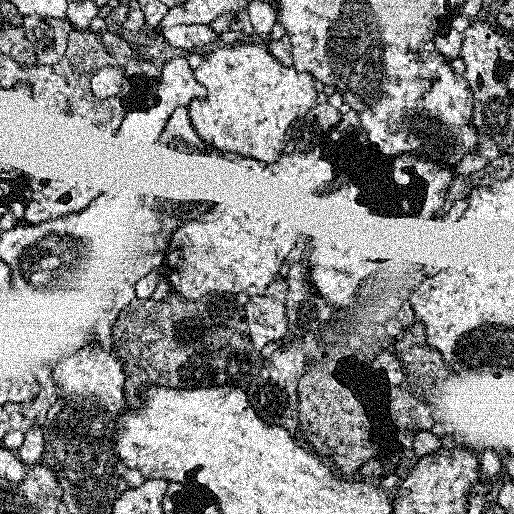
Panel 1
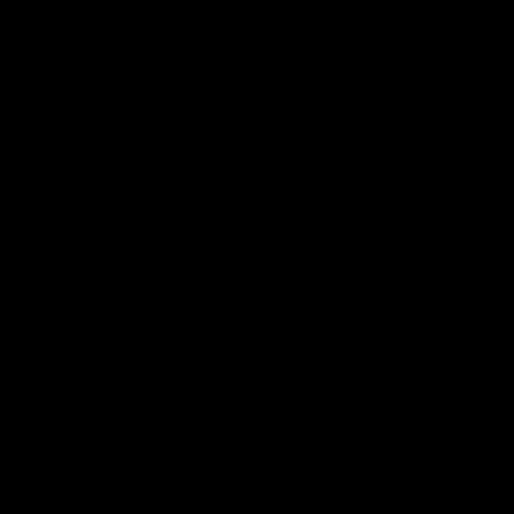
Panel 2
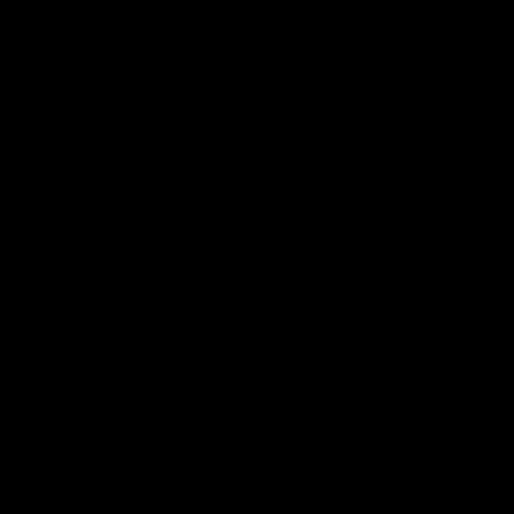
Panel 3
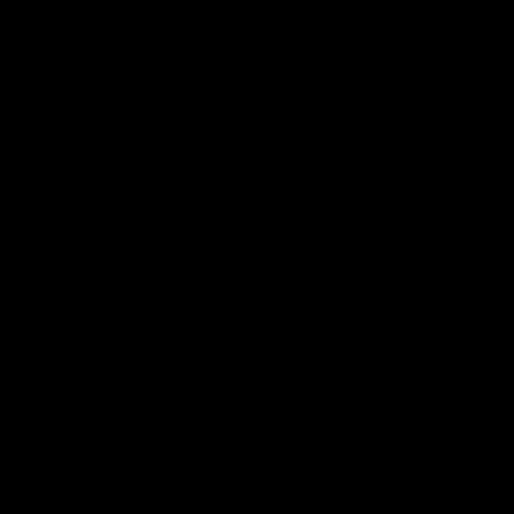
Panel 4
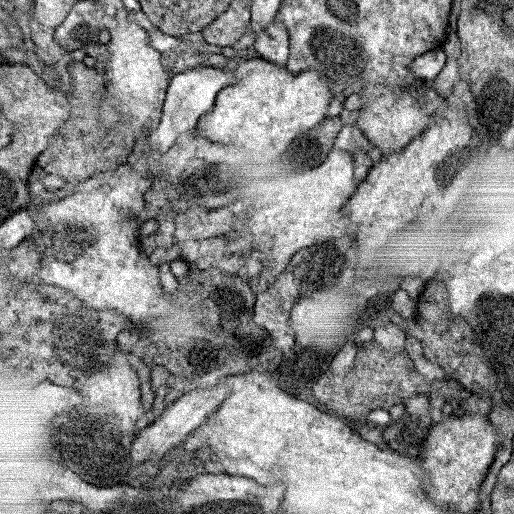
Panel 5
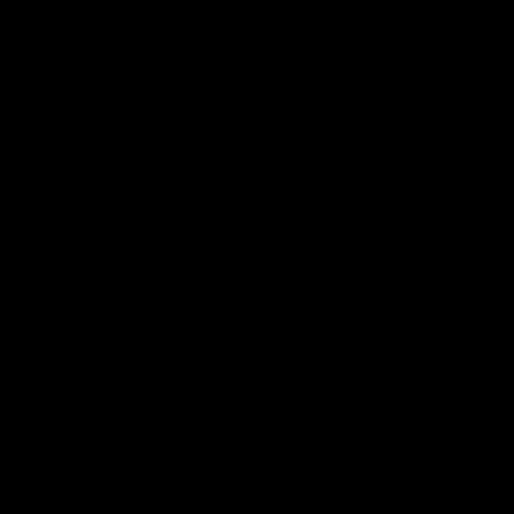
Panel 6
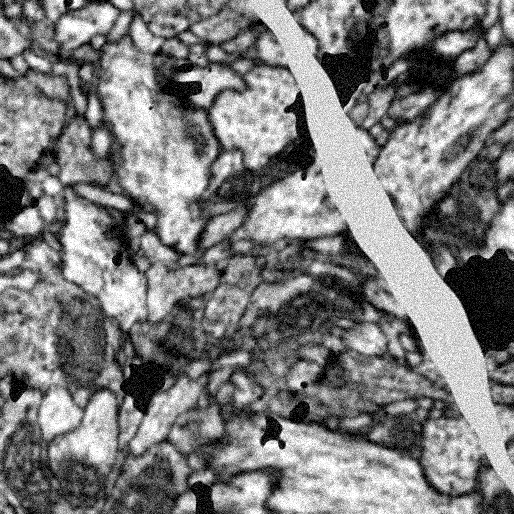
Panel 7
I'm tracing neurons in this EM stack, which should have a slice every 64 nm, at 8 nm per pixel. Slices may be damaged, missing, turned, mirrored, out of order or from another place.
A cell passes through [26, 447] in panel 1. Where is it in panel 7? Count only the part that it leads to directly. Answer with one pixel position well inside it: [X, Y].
[57, 414]

